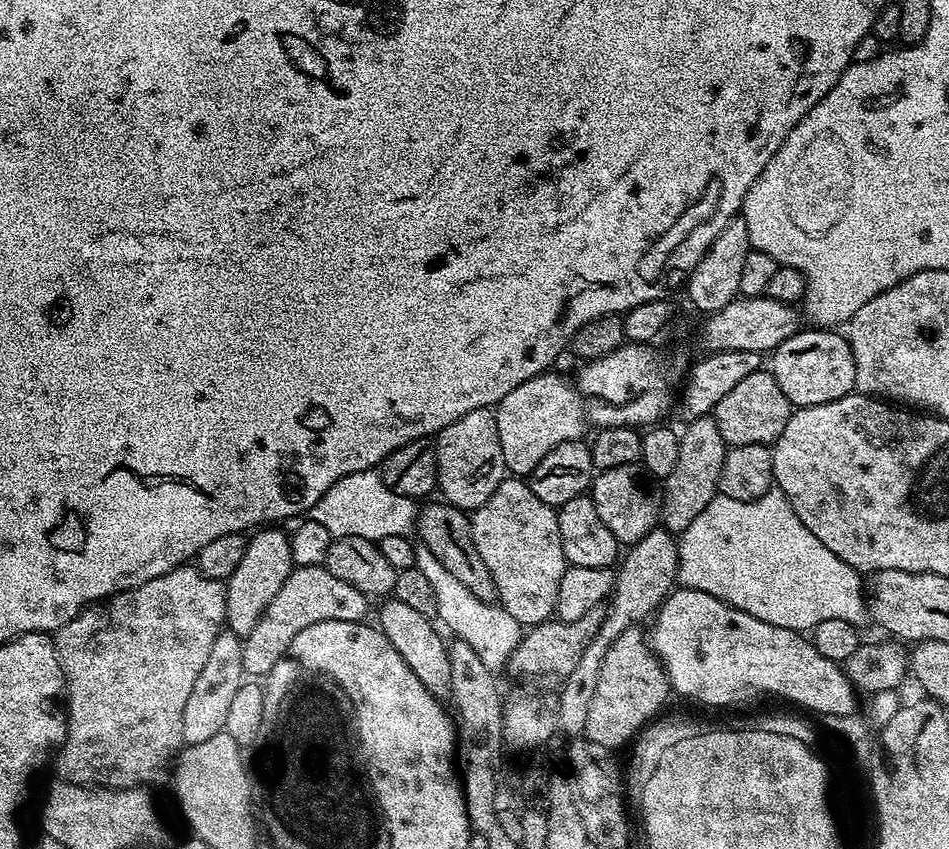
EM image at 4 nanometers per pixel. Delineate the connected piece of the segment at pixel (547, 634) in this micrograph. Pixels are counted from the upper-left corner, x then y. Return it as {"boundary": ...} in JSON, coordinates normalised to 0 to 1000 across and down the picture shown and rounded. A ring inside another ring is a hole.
{"boundary":[[[635,713],[617,718],[607,733],[573,731],[562,736],[548,753],[542,770],[535,776],[534,793],[542,796],[567,799],[569,796],[588,796],[595,799],[606,787],[615,766],[636,734],[639,717]]]}

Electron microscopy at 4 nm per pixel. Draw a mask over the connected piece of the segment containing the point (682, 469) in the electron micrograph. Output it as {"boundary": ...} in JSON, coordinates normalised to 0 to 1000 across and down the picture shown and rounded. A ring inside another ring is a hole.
{"boundary":[[[749,489],[734,490],[724,496],[725,505],[717,509],[714,525],[714,545],[710,554],[698,568],[698,588],[695,590],[695,617],[707,629],[715,629],[748,596],[748,591],[757,582],[761,544],[765,524],[761,511],[757,511],[757,502]]]}

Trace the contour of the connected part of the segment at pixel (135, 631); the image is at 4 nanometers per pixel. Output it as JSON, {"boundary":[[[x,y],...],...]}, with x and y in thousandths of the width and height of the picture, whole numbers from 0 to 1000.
{"boundary":[[[191,667],[171,676],[166,681],[158,681],[144,693],[132,697],[124,697],[100,711],[95,711],[74,733],[70,733],[57,746],[59,769],[67,790],[67,808],[70,812],[70,847],[72,862],[62,882],[59,895],[58,913],[64,919],[72,919],[75,923],[97,925],[106,929],[146,928],[157,926],[169,913],[178,908],[191,885],[194,870],[192,869],[192,836],[196,836],[196,826],[200,822],[200,813],[204,813],[204,803],[209,799],[213,784],[217,784],[217,774],[226,761],[226,751],[238,735],[238,691],[233,684],[217,681],[211,670],[205,667]]]}

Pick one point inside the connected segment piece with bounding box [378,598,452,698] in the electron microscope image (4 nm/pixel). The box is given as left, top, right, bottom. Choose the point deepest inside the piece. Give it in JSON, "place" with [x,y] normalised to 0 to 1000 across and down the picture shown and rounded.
{"place":[440,756]}

